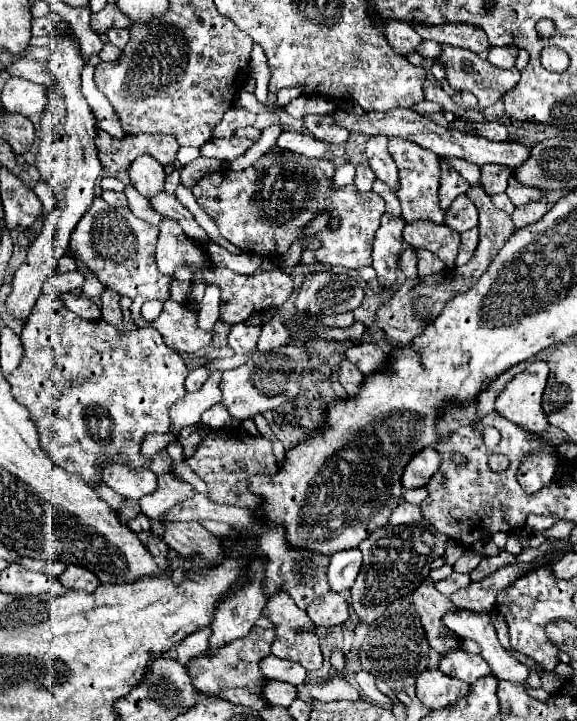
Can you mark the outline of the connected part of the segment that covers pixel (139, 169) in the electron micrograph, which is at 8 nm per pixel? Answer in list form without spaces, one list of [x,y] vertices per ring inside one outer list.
[[[140,155],[130,165],[130,181],[140,195],[152,199],[156,193],[164,191],[166,173],[164,167],[150,155]]]

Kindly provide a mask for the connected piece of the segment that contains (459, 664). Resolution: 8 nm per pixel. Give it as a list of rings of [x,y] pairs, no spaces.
[[[462,649],[452,651],[450,655],[444,655],[440,659],[440,671],[460,681],[466,681],[468,685],[474,685],[478,679],[492,675],[488,663],[480,655],[466,653]]]

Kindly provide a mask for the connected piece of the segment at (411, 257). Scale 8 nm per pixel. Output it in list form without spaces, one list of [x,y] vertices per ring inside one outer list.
[[[408,247],[402,257],[400,257],[400,269],[402,273],[408,277],[408,279],[416,279],[416,265],[418,265],[418,255],[416,255],[416,249],[414,247]]]

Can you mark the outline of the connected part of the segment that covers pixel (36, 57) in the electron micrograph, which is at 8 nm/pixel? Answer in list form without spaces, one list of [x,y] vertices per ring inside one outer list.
[[[34,47],[30,53],[26,53],[26,57],[12,63],[8,67],[8,71],[16,77],[26,77],[44,87],[54,87],[56,81],[54,81],[52,71],[48,69],[50,55],[52,55],[50,47]]]

